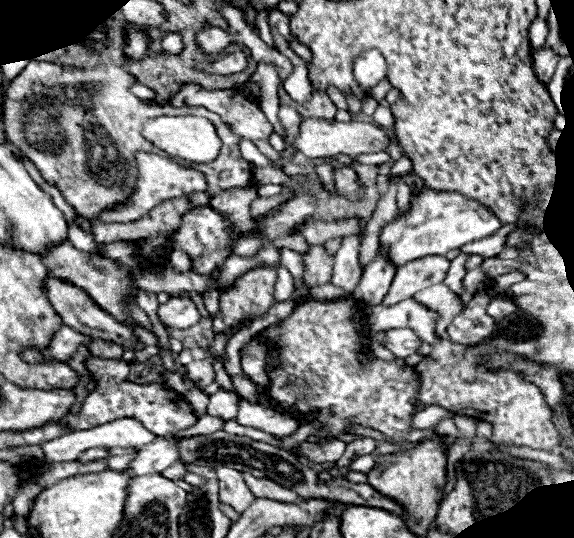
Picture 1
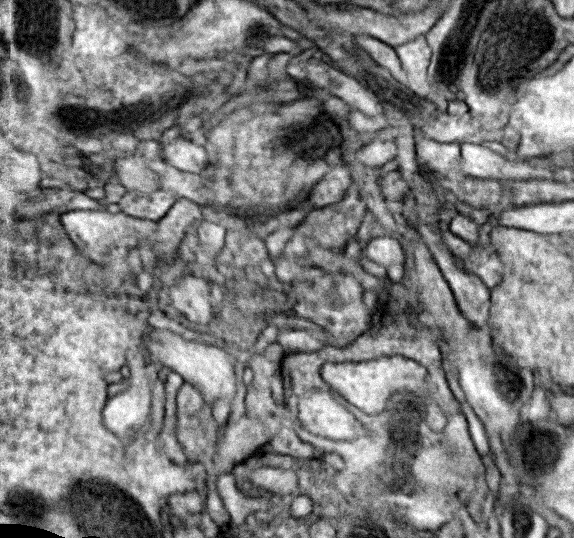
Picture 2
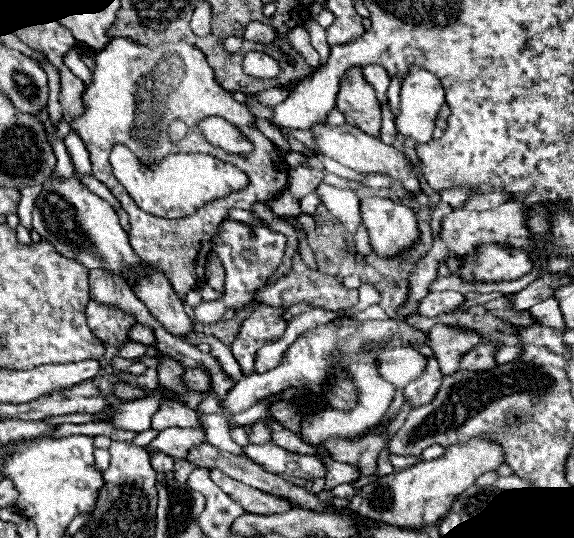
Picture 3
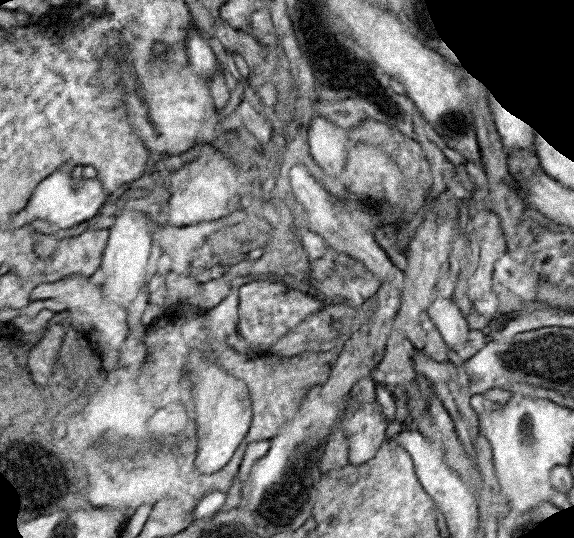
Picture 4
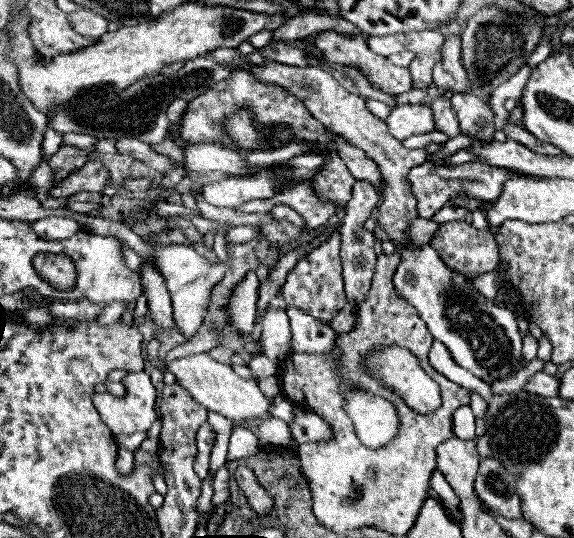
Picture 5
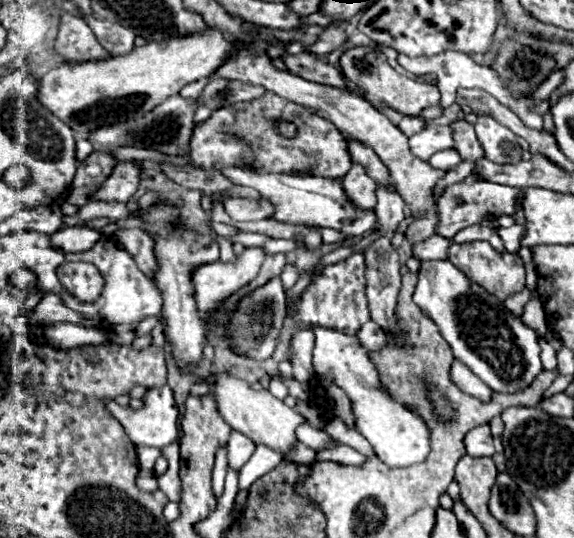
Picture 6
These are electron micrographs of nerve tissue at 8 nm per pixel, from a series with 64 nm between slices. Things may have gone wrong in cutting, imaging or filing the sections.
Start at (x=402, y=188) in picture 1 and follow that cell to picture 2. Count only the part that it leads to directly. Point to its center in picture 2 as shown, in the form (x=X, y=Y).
(x=148, y=259)

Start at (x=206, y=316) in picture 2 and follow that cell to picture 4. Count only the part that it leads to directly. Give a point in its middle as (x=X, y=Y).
(x=211, y=180)

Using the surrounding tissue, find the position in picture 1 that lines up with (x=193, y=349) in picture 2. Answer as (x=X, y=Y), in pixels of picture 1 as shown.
(x=338, y=146)

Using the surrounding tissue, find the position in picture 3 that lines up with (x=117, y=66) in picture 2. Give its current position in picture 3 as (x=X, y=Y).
(x=508, y=441)

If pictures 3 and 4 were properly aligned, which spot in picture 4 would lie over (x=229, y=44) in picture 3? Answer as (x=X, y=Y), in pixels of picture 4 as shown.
(x=62, y=397)

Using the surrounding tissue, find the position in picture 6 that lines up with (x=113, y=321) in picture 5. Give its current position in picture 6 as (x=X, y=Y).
(x=136, y=335)

